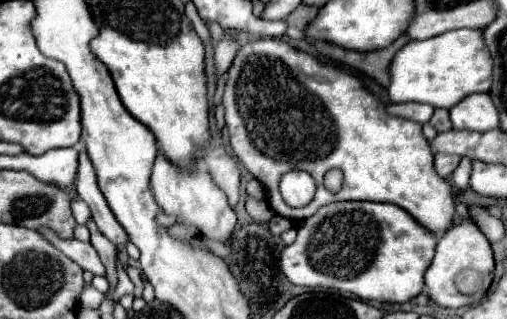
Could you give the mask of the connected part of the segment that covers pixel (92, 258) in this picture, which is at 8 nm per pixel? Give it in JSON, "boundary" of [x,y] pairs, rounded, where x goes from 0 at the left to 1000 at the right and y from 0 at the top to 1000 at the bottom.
{"boundary":[[[73,715],[73,727],[97,752],[112,784],[120,784],[128,803],[136,803],[144,821],[152,821],[164,846],[179,846],[187,865],[207,865],[207,834],[195,815],[195,796],[176,759],[156,759],[148,746],[120,746],[101,715]]]}

